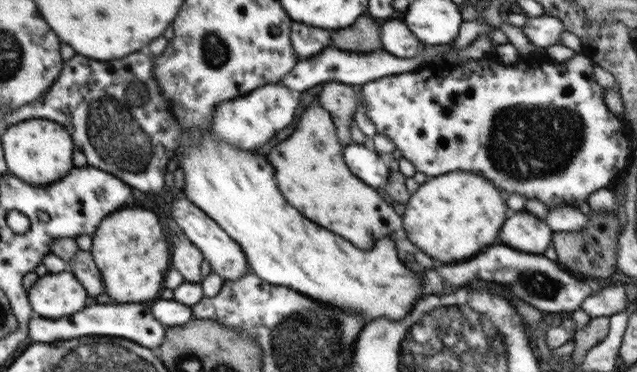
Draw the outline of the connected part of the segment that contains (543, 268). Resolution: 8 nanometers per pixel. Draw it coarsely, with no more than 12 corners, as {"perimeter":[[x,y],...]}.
{"perimeter":[[498,244],[423,272],[425,294],[470,280],[504,284],[543,314],[601,289],[545,255]]}

